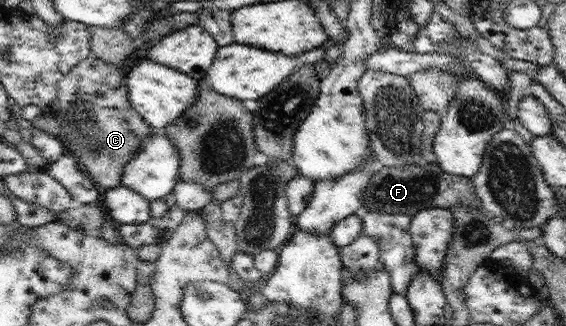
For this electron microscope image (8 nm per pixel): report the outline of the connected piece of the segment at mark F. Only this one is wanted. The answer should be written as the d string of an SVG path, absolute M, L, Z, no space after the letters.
M420 162L411 167L379 167L364 189L363 209L372 212L400 213L416 216L421 210L429 208L451 208L468 204L481 209L481 201L475 197L472 179L468 176L444 172L436 163Z

